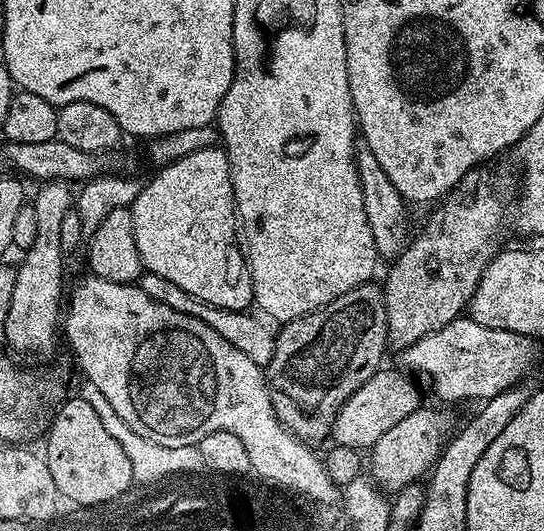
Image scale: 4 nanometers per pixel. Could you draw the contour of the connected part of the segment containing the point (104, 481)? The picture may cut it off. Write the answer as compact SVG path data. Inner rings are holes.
M81 395L67 400L56 409L58 412L49 424L49 437L45 440L43 451L45 465L51 470L51 478L58 492L67 494L85 508L119 498L135 484L131 474L131 458L127 458L123 446L115 442L115 437L104 428L99 414L95 414L90 404L83 402Z

